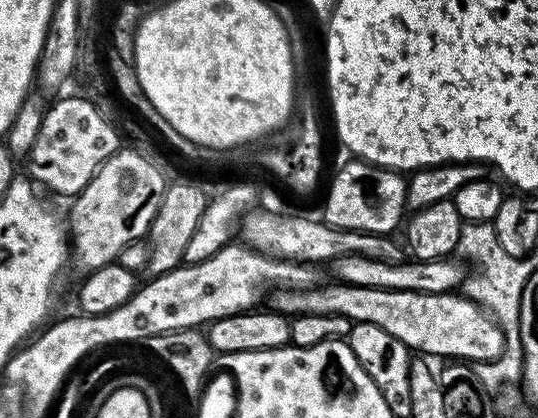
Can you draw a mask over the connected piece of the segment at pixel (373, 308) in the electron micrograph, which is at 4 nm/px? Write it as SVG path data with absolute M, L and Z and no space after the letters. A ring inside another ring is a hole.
M338 284L276 288L274 308L284 315L314 313L334 315L351 323L373 323L389 331L389 335L393 335L402 345L432 353L435 357L451 357L447 359L458 359L460 362L494 363L503 355L504 337L498 323L482 305L458 292L423 293L422 288L382 289L373 285Z

